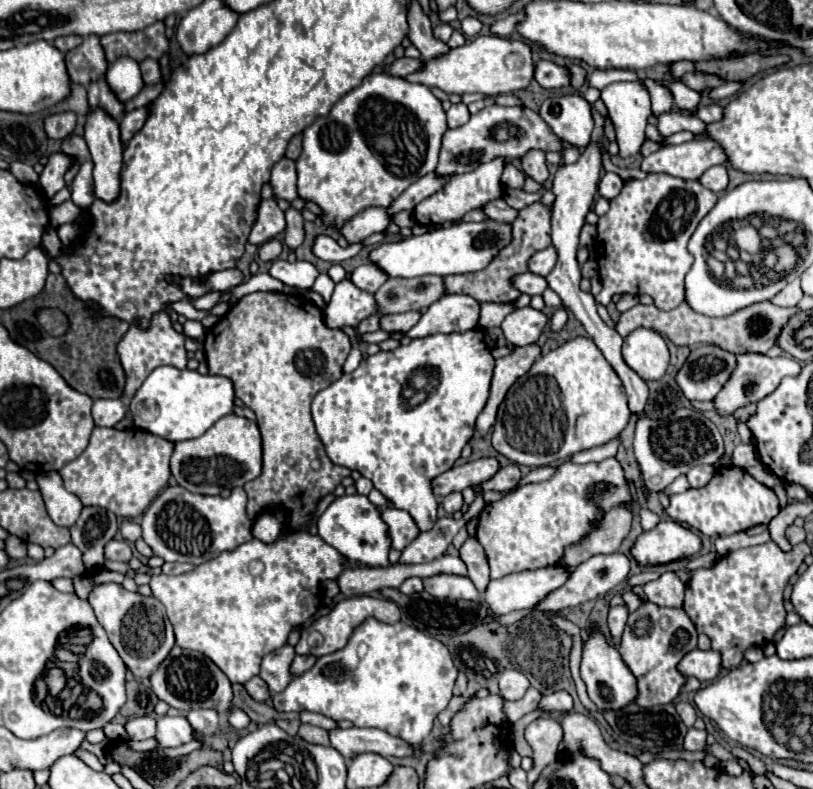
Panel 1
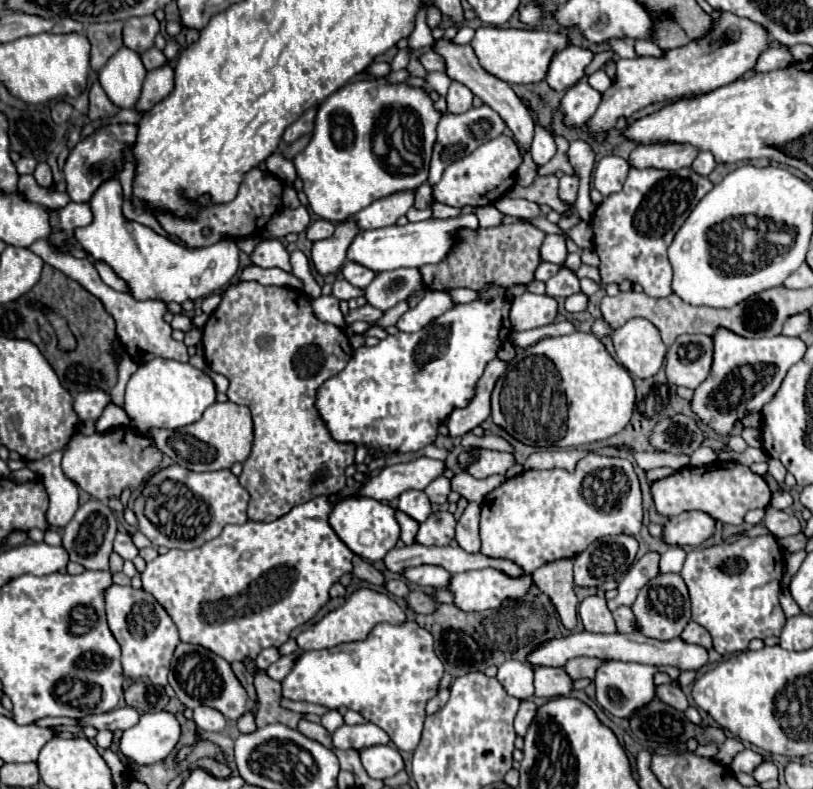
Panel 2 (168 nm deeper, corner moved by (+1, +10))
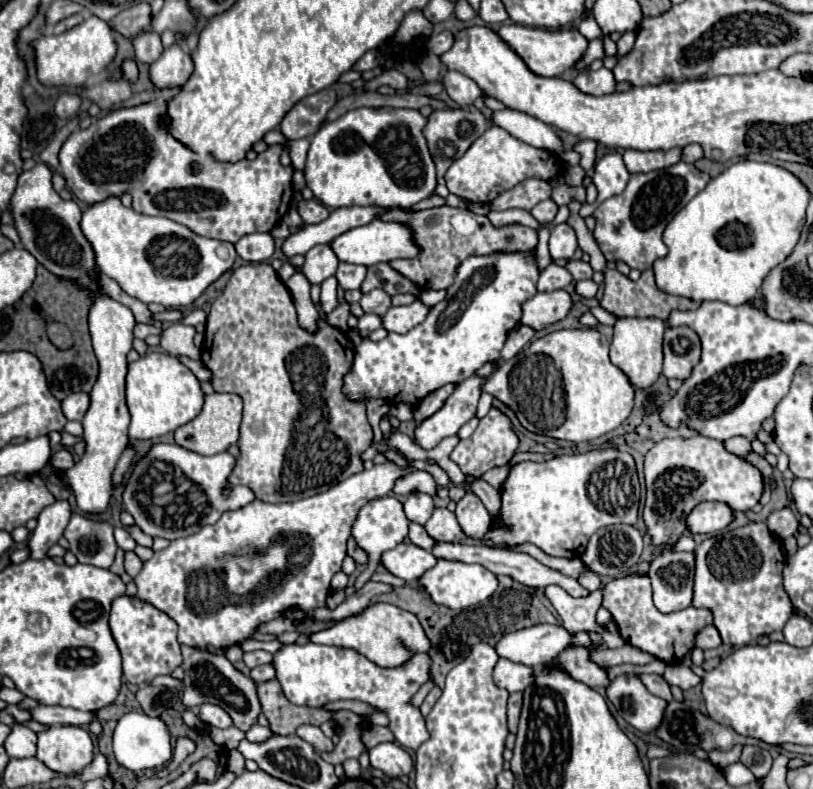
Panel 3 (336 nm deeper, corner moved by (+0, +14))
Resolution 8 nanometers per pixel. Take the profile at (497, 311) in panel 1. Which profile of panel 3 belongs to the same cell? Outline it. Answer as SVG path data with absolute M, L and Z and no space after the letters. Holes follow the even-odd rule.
M424 290L422 294L420 294L420 302L424 302L426 306L434 306L434 304L438 304L442 298L446 296L446 290Z

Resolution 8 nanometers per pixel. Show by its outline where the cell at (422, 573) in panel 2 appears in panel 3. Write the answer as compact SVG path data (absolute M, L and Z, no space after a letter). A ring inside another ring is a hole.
M402 542L394 550L384 552L380 562L386 566L390 574L412 584L416 578L420 578L426 570L430 570L436 564L436 558L432 552L418 548L412 542Z

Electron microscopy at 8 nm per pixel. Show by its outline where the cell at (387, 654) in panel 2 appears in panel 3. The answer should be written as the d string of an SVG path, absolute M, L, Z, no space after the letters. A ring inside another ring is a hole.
M282 644L282 648L274 654L272 666L276 670L276 678L282 686L284 696L298 706L324 706L334 700L360 700L376 706L386 712L390 718L388 728L396 736L398 744L404 748L416 750L422 742L428 740L428 730L424 724L424 716L418 708L410 704L410 698L418 692L418 688L428 682L430 658L428 654L414 654L404 666L386 670L378 668L374 662L358 654L356 650L338 648L338 646L322 646L322 644Z

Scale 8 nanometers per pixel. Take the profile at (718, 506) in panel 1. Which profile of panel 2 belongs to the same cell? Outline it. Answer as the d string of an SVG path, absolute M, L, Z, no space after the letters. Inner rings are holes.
M713 462L709 466L683 468L669 478L651 484L651 496L655 508L663 516L677 516L689 510L701 510L711 518L725 524L741 524L743 516L753 508L767 508L771 502L771 488L763 476L753 474L739 462Z

